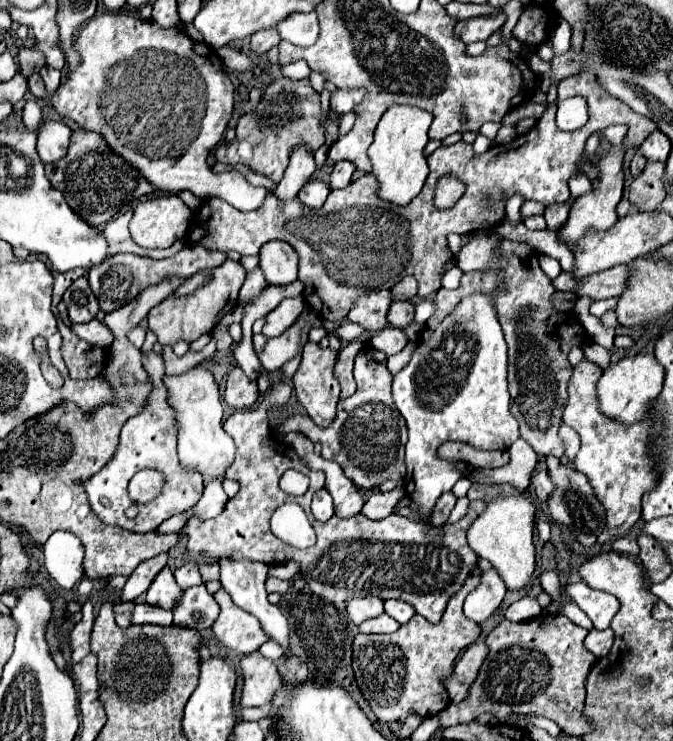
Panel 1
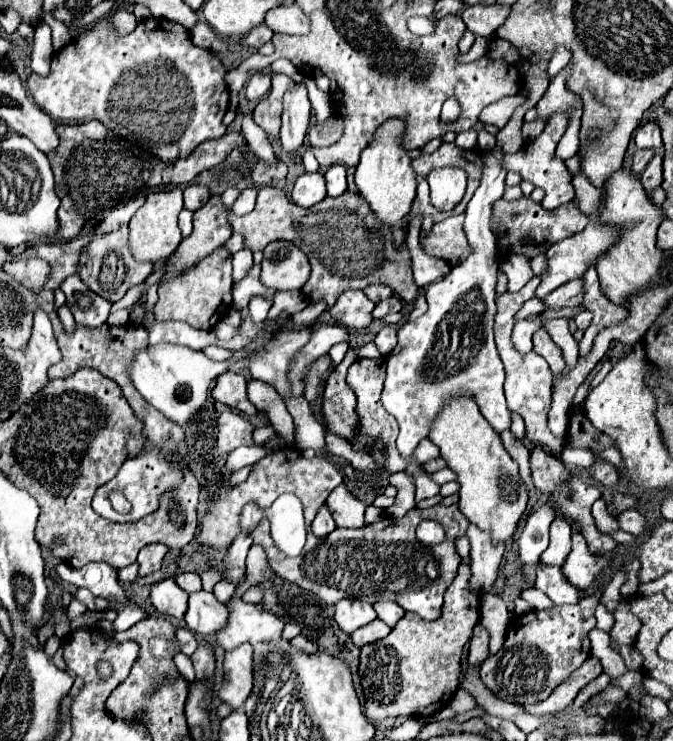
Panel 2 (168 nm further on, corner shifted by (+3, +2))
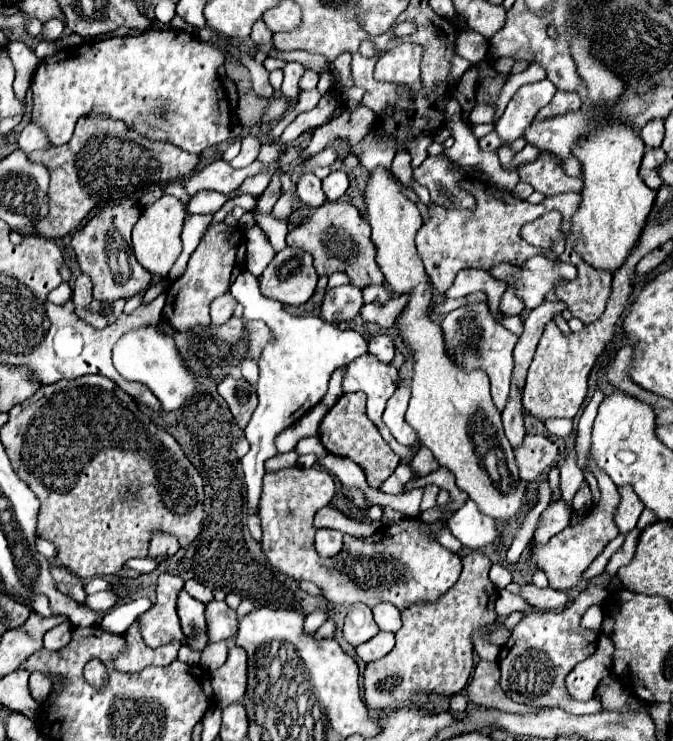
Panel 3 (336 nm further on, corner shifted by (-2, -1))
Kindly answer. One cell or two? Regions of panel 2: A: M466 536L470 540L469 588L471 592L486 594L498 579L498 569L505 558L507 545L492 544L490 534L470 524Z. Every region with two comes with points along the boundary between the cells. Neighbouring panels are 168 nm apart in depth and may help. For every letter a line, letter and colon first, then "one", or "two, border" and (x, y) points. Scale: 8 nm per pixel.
A: one

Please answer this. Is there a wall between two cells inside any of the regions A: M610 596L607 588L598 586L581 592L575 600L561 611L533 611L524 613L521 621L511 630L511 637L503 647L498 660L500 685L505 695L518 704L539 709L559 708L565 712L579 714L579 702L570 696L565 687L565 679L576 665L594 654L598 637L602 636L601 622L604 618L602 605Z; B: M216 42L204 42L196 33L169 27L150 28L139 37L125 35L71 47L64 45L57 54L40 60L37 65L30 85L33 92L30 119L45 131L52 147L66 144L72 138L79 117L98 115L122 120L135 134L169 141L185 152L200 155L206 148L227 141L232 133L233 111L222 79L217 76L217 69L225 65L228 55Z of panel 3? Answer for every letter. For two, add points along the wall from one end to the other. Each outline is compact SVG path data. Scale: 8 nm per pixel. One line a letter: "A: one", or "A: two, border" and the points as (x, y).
A: two, border (601, 605), (591, 605), (579, 621), (584, 629), (592, 631), (597, 637)
B: one

